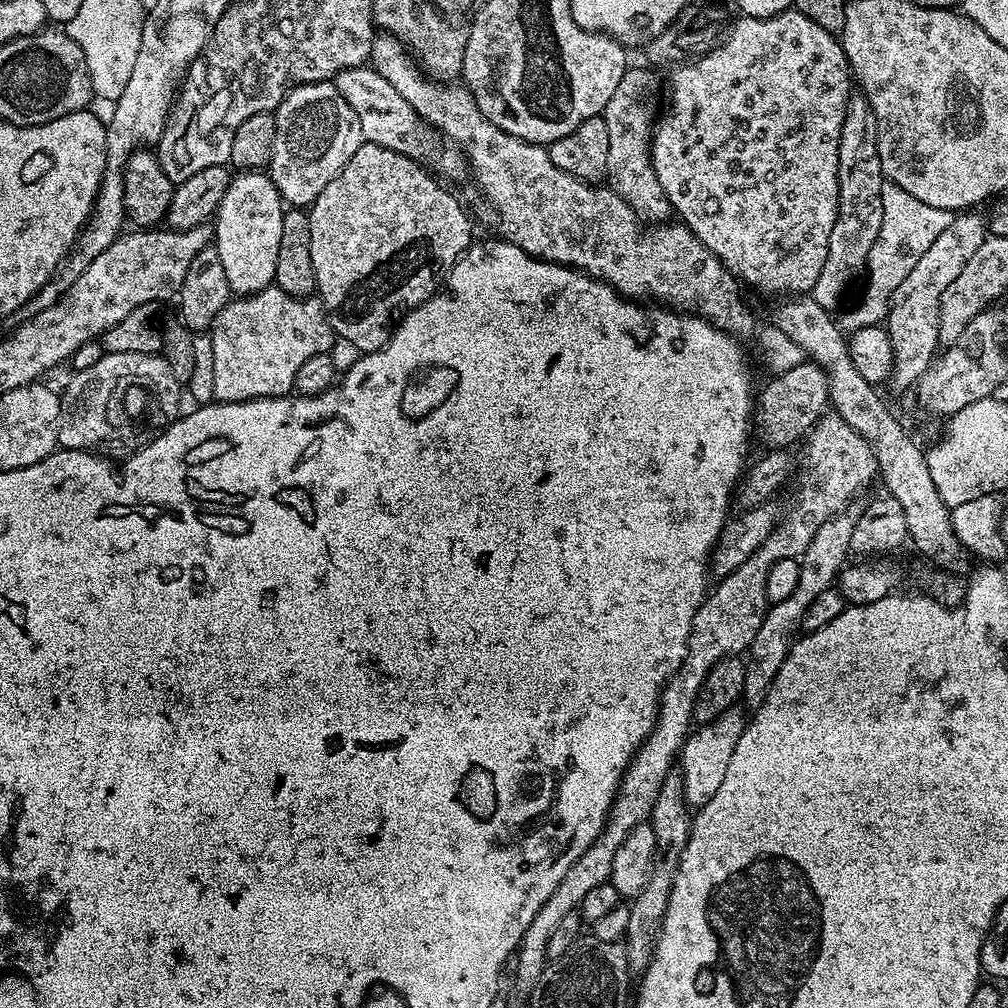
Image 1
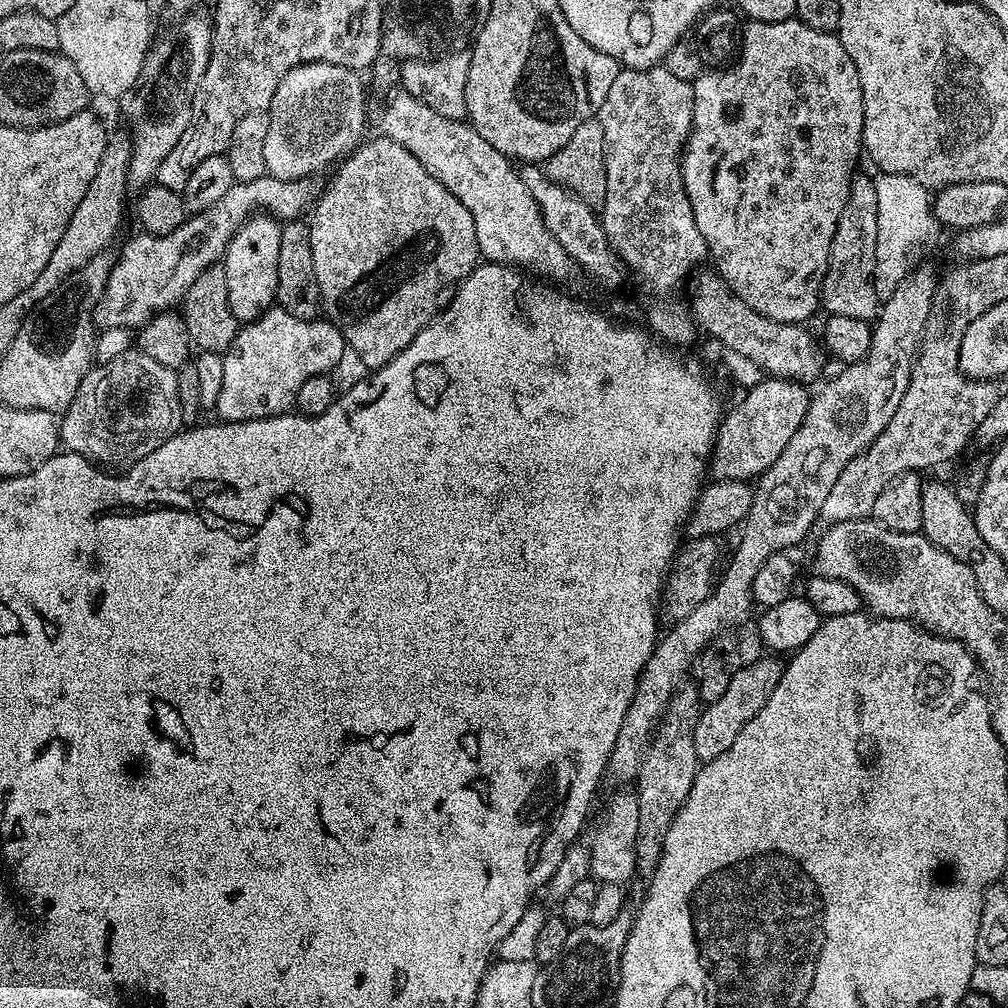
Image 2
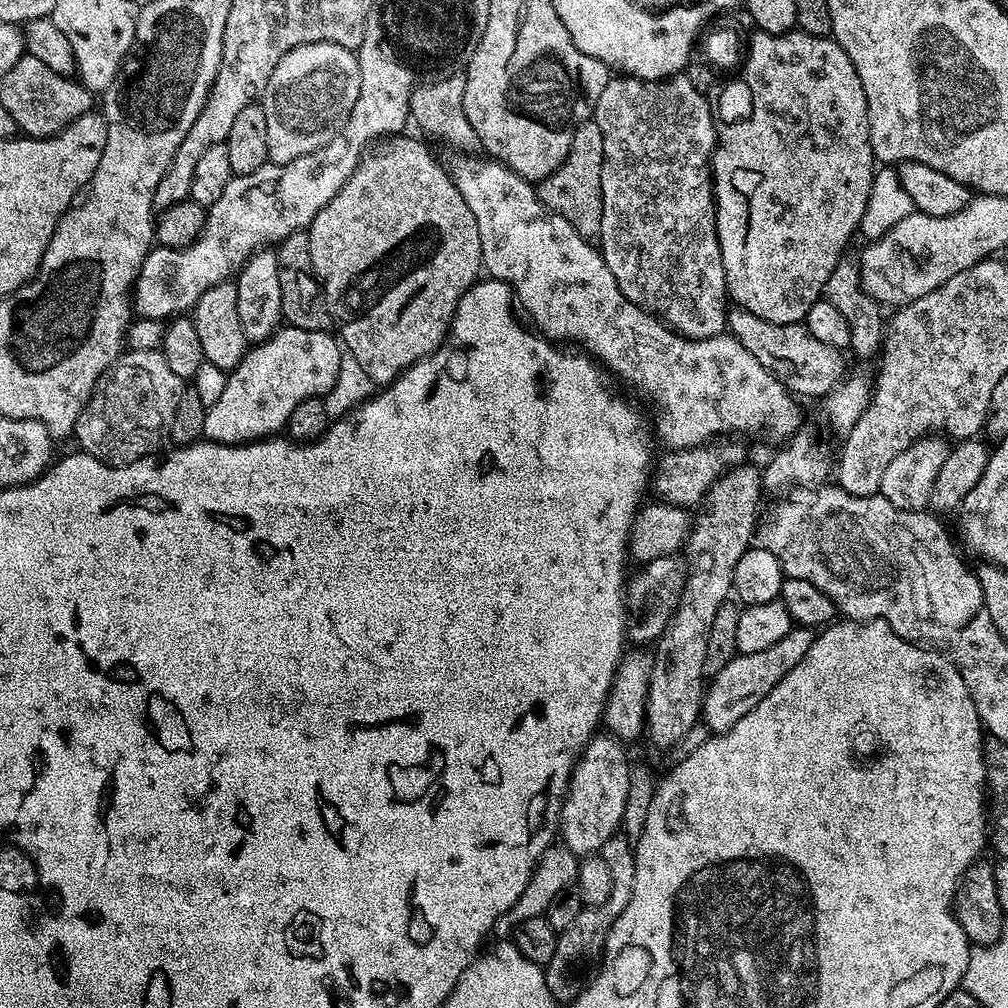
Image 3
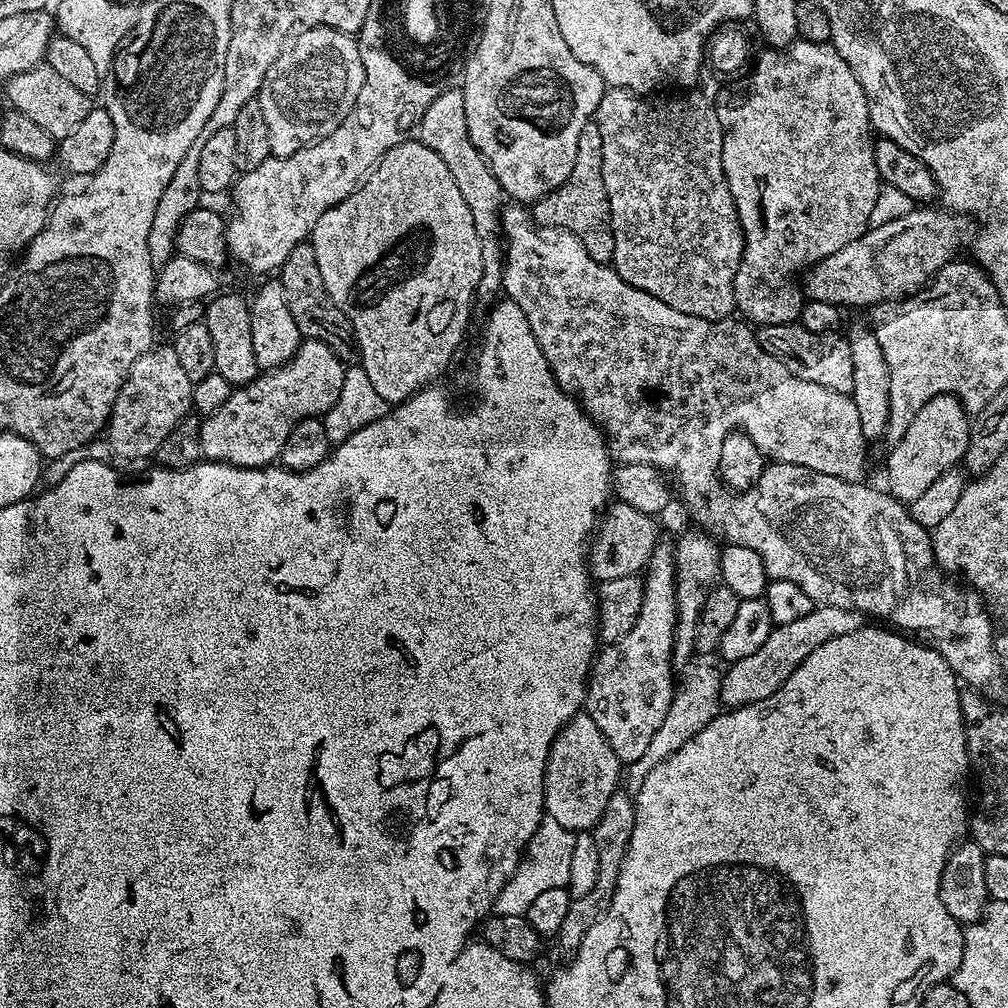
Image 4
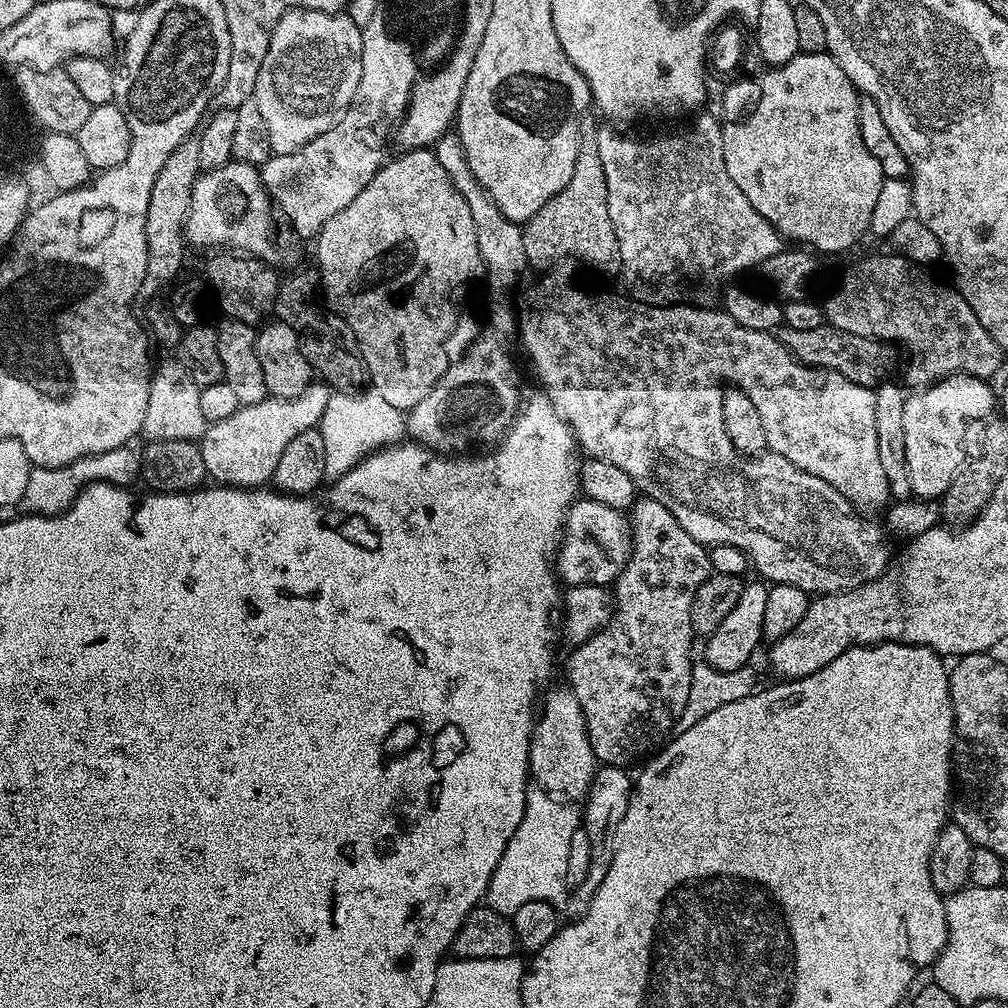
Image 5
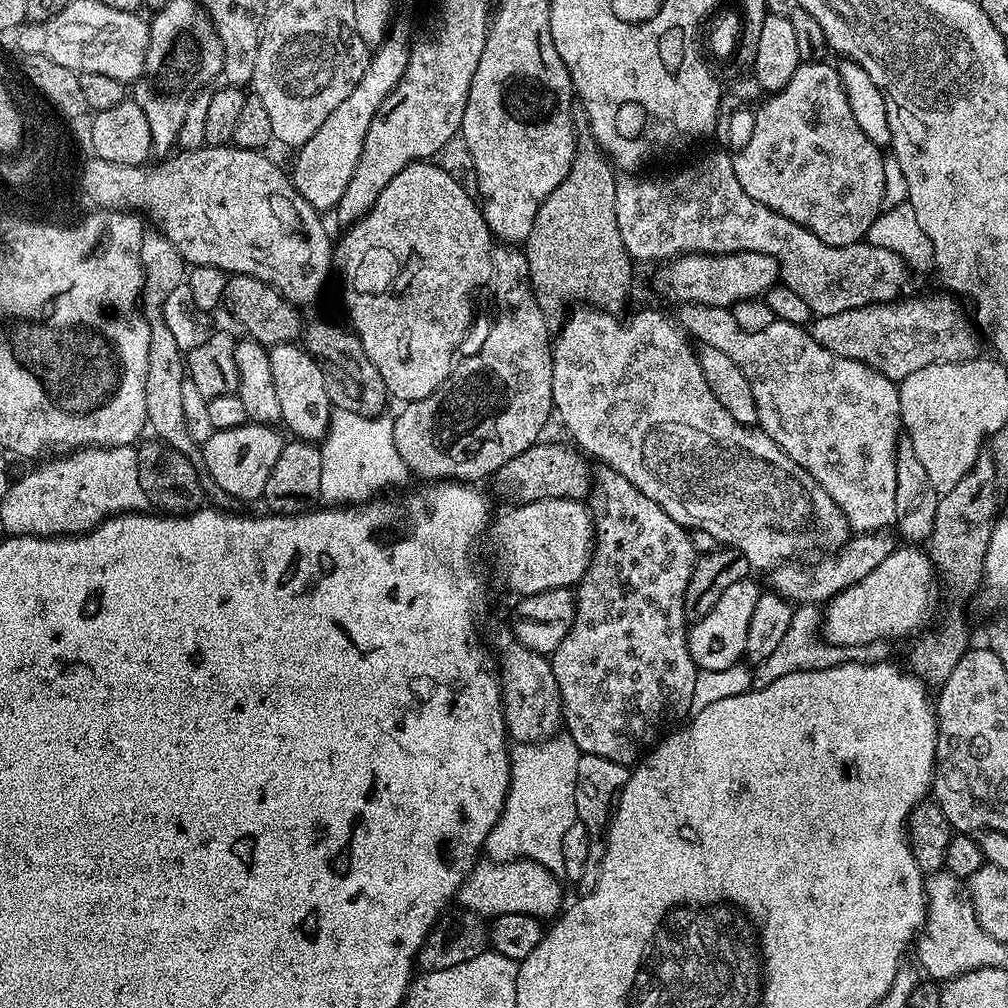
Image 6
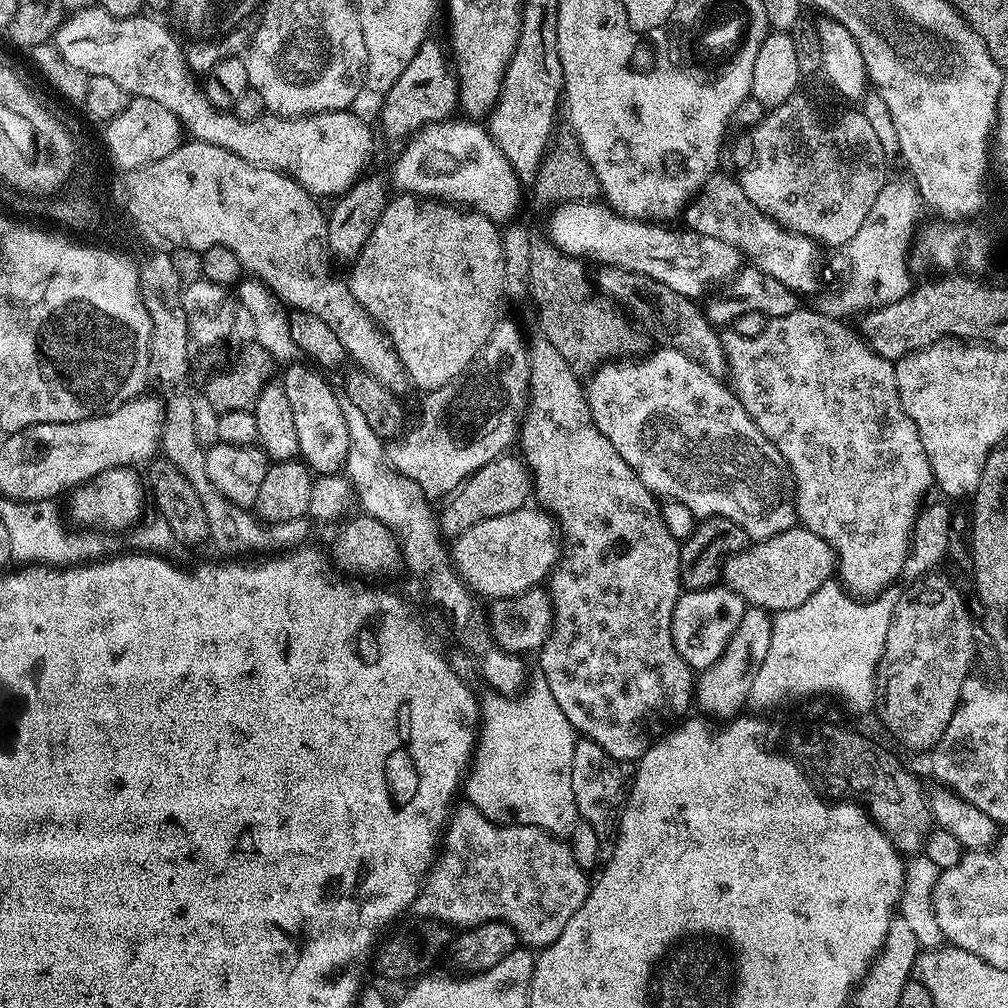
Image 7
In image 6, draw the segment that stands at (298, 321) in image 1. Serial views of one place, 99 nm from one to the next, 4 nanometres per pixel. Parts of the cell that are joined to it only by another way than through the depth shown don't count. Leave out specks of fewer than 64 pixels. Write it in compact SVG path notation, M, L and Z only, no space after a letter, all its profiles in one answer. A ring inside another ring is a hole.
M251 422L230 430L213 431L212 437L202 444L203 471L209 472L214 482L222 486L222 490L226 490L233 501L259 501L266 490L266 478L270 478L270 470L274 470L274 462L278 462L278 454L282 454L286 443L285 437L280 437L276 431L271 424Z

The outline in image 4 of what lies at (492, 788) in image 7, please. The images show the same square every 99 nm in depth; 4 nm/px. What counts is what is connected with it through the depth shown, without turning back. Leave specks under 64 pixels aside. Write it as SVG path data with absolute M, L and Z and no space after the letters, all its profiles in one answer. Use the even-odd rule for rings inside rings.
M547 818L541 820L538 830L522 853L520 865L514 870L506 886L502 886L492 912L497 916L522 916L530 910L530 902L534 902L534 898L539 898L545 890L567 888L575 841L574 833L558 826L558 822Z

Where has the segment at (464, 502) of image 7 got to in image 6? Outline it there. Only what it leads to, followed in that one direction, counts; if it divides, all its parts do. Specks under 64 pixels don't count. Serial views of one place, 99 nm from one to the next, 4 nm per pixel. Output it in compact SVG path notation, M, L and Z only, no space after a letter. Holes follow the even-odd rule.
M546 440L532 444L523 452L516 455L505 466L499 468L492 478L498 492L504 496L508 502L529 504L530 501L542 501L546 498L566 498L567 500L583 501L591 493L591 467L588 468L589 461L580 450L571 443L562 444L560 442L546 442Z

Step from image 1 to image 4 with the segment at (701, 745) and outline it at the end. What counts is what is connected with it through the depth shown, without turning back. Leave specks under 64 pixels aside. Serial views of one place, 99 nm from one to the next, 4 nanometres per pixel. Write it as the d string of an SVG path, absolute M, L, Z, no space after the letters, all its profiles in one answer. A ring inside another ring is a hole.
M826 606L813 607L806 618L798 618L798 622L777 624L773 627L770 638L762 642L762 647L747 658L735 661L728 673L724 672L721 684L721 698L729 709L741 708L747 704L758 702L762 698L770 698L781 686L788 681L790 674L798 670L798 666L822 642L830 642L830 638L838 638L842 634L850 634L854 630L865 627L866 617L862 612L855 612L849 608Z

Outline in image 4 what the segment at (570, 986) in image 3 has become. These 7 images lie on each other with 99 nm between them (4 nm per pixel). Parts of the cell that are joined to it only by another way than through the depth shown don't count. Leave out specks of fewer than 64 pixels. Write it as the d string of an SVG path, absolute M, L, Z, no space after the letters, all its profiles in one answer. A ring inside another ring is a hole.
M618 790L612 795L610 802L606 802L606 810L602 812L602 818L595 828L591 829L599 857L598 879L585 897L572 899L570 902L570 914L566 914L566 919L562 921L562 930L558 937L560 948L565 954L576 951L582 938L586 938L586 930L594 926L594 922L607 910L609 902L612 901L612 895L618 886L618 874L622 870L622 862L630 846L630 834L634 834L635 817L636 803L633 797L627 791Z

